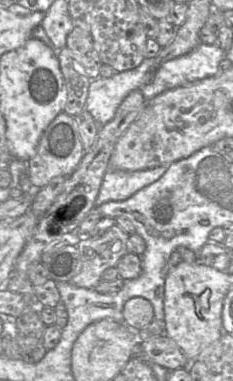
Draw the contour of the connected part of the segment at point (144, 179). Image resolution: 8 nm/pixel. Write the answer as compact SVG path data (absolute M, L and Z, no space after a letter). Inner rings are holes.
M171 163L137 171L108 169L104 175L95 207L107 201L123 201L147 185L157 181Z

